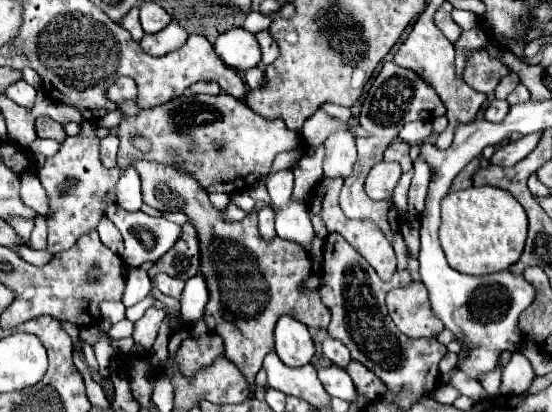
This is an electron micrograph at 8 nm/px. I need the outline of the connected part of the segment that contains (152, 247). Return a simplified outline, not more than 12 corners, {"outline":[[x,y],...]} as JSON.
{"outline":[[106,200],[106,216],[126,244],[124,262],[138,268],[162,258],[182,226]]}

